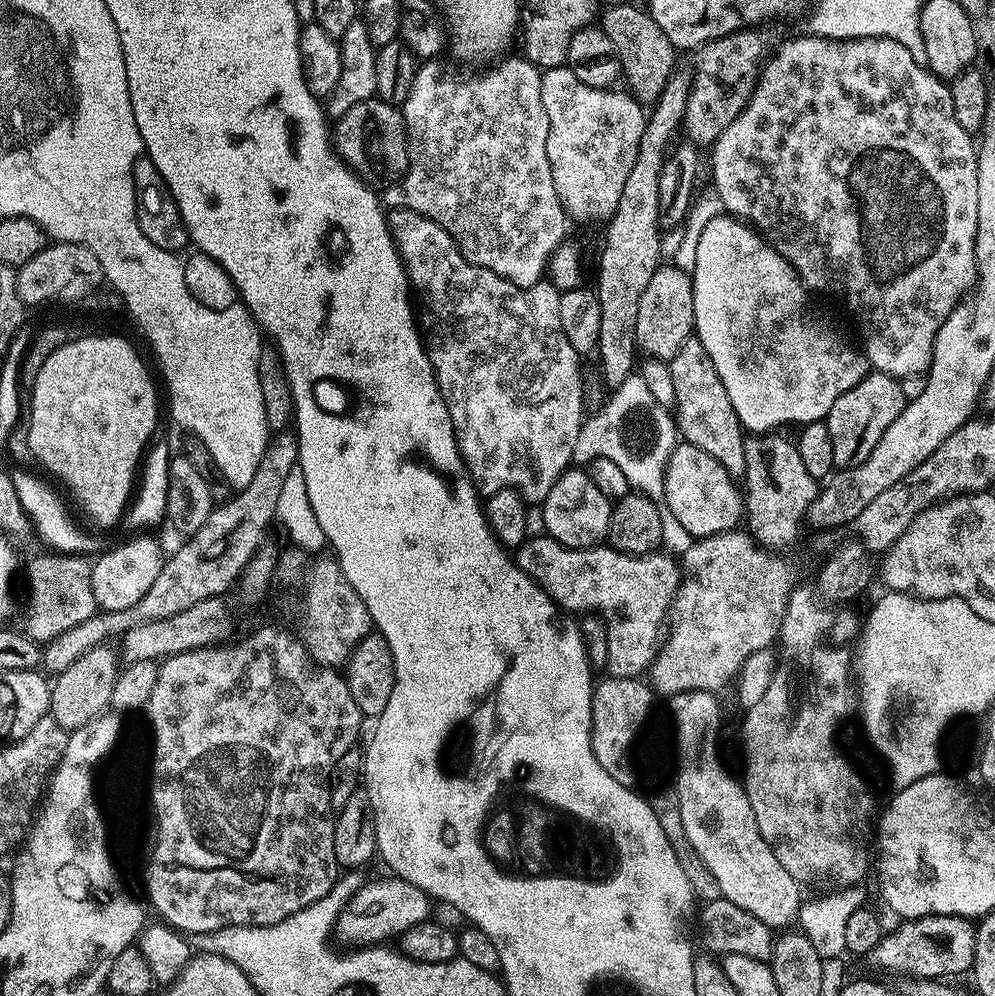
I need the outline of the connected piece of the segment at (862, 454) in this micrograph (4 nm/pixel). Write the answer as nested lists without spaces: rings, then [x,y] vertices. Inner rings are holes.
[[[872,370],[862,378],[862,382],[858,382],[858,386],[846,390],[846,394],[830,406],[826,423],[830,430],[830,443],[834,446],[834,469],[853,468],[870,458],[870,450],[878,446],[882,434],[886,434],[886,426],[902,414],[906,399],[900,383],[897,377]]]

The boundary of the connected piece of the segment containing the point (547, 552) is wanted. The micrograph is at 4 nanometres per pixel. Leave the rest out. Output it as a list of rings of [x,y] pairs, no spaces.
[[[545,534],[525,539],[524,543],[515,549],[514,559],[516,565],[531,580],[536,581],[542,591],[555,602],[557,608],[568,614],[580,612],[579,614],[595,614],[599,617],[608,629],[607,675],[631,680],[643,677],[649,671],[652,659],[658,651],[662,625],[682,579],[681,565],[677,561],[675,564],[670,557],[663,556],[662,553],[663,551],[657,550],[651,556],[627,556],[625,552],[611,546],[568,548],[565,544],[559,544],[554,537]]]

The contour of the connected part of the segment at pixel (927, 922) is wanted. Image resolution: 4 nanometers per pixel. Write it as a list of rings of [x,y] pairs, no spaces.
[[[926,915],[900,924],[892,932],[887,931],[872,952],[882,967],[917,979],[952,978],[948,976],[967,973],[971,969],[976,927],[969,917]]]

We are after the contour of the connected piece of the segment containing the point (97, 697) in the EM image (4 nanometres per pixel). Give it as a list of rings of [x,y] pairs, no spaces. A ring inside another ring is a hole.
[[[108,646],[86,650],[86,654],[77,658],[71,666],[66,666],[66,670],[55,673],[50,684],[50,715],[58,726],[66,730],[85,728],[111,705],[118,673],[118,656],[113,649],[112,652]]]

